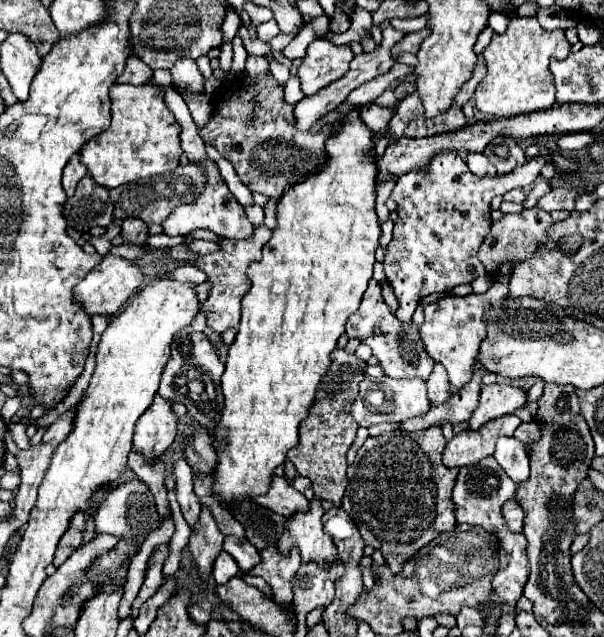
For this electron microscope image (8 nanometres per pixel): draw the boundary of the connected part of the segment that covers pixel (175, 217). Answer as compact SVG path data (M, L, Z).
M161 86L163 92L165 92L165 102L169 106L169 110L175 114L177 122L181 124L181 148L183 152L187 154L189 162L199 166L205 174L205 186L203 186L203 192L191 202L191 204L181 204L177 206L165 220L163 220L163 234L167 236L181 236L181 234L189 234L197 228L207 228L207 230L213 230L215 234L221 234L225 238L251 238L255 234L255 226L249 222L247 214L245 214L245 208L237 202L237 198L231 194L231 190L227 188L215 160L211 160L205 152L205 144L203 140L199 138L199 132L197 132L197 126L187 110L187 104L185 100L181 98L181 94L173 88L173 86Z

